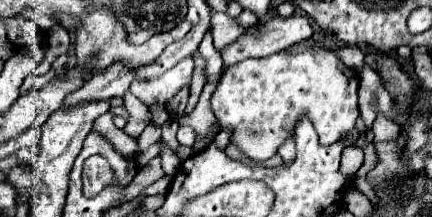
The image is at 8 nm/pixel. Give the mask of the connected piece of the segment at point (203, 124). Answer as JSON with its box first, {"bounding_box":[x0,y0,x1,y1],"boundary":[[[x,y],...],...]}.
{"bounding_box":[179,73,222,138],"boundary":[[[222,73],[217,80],[205,84],[193,112],[189,115],[184,115],[181,119],[179,119],[180,126],[186,125],[195,129],[196,138],[202,138],[204,136],[214,137],[218,133],[218,130],[212,129],[217,120],[212,111],[210,99],[220,81],[221,76]]]}

